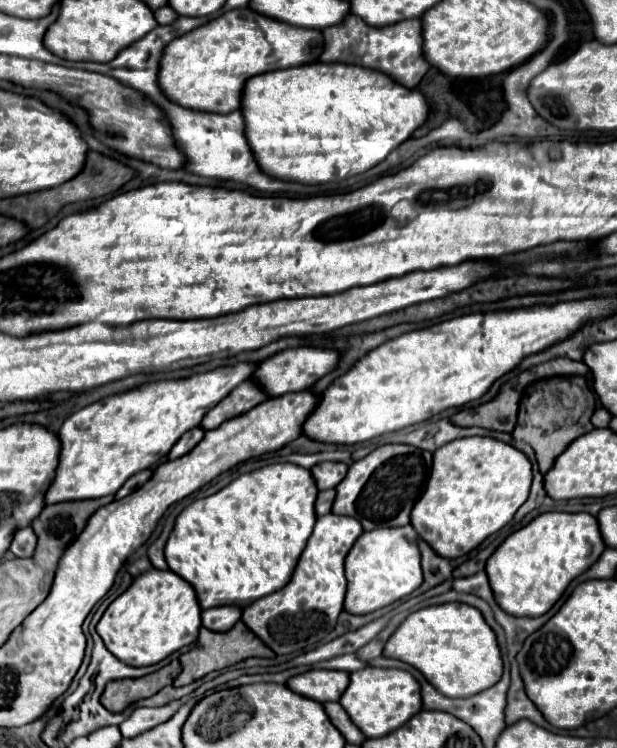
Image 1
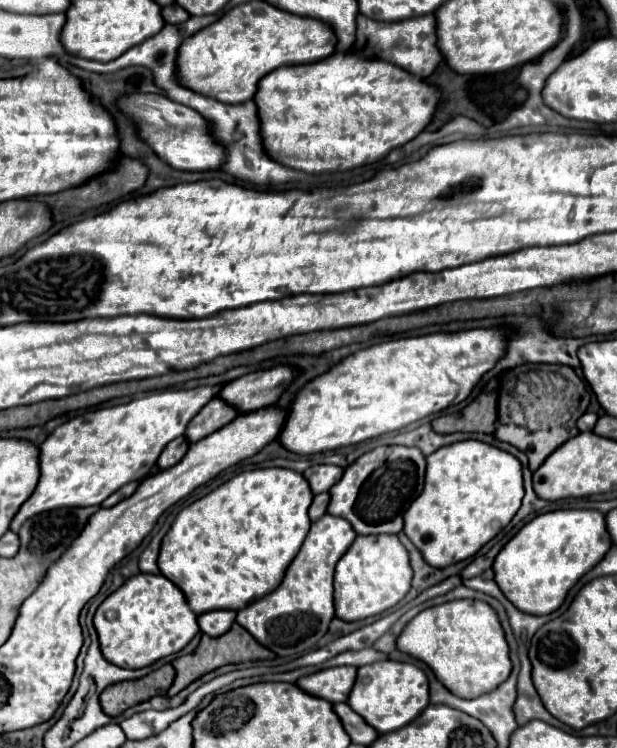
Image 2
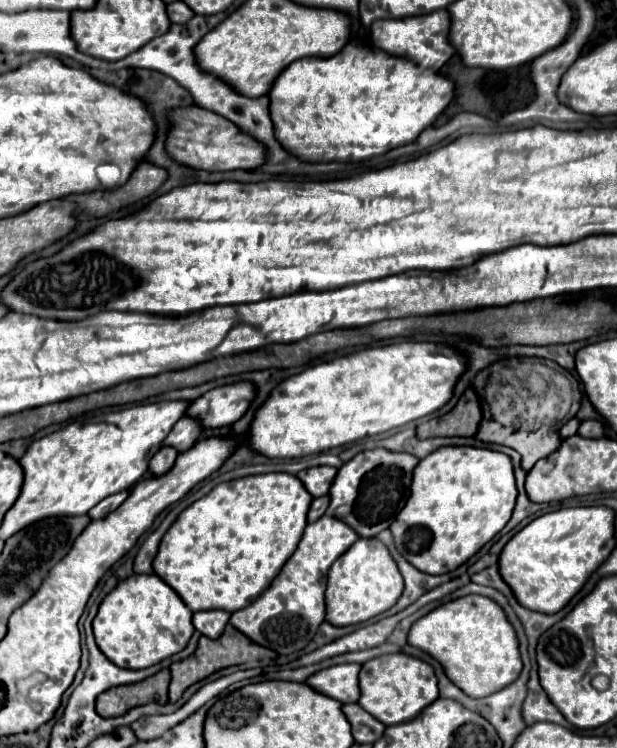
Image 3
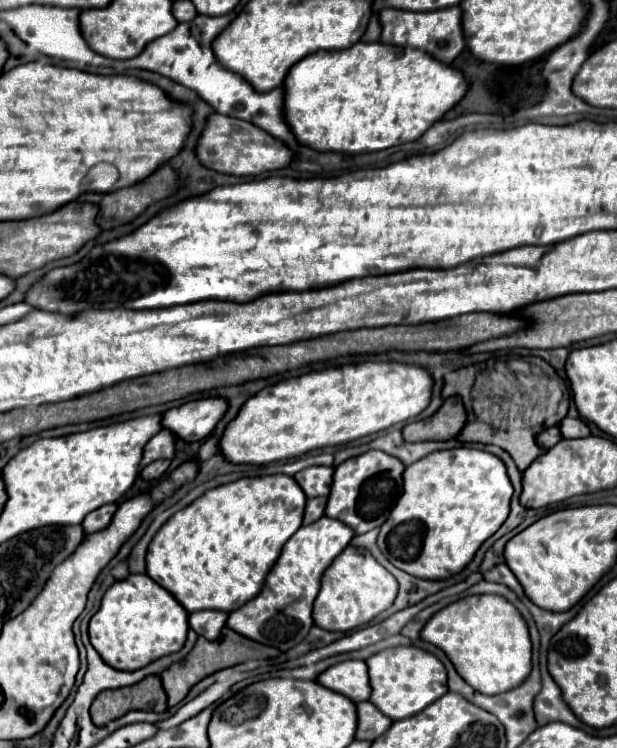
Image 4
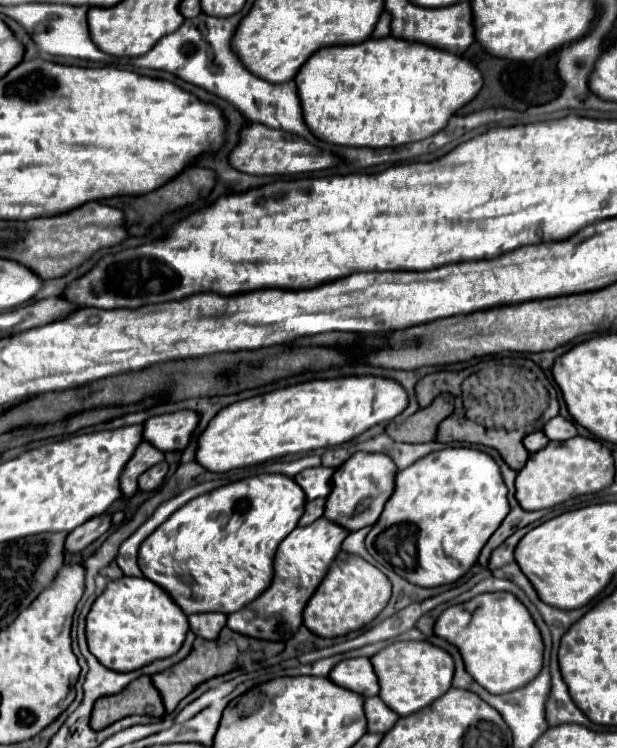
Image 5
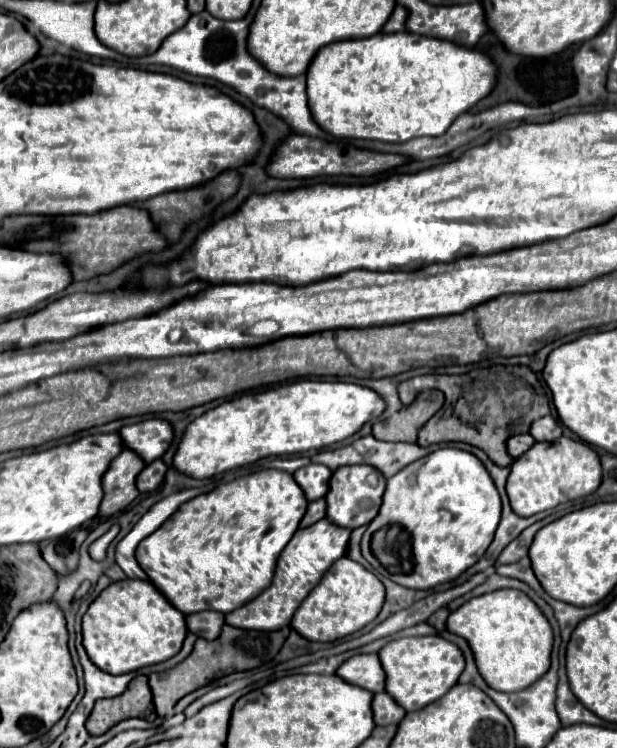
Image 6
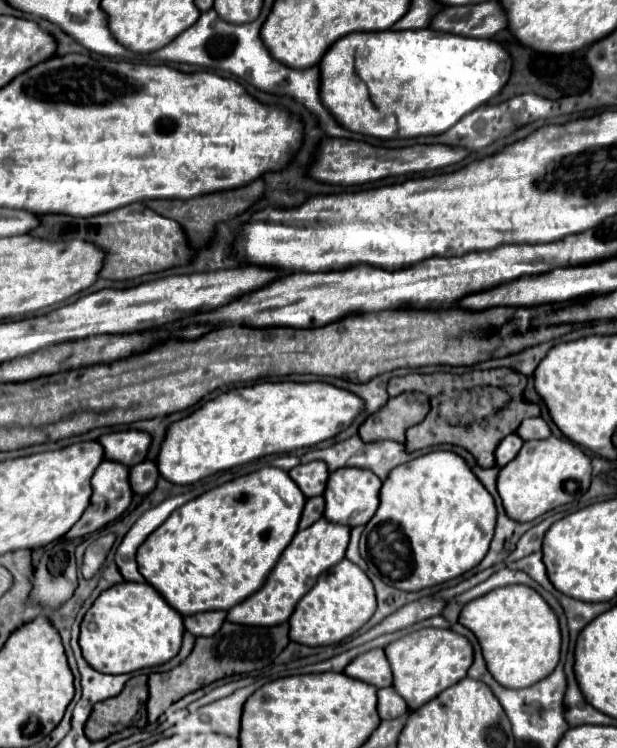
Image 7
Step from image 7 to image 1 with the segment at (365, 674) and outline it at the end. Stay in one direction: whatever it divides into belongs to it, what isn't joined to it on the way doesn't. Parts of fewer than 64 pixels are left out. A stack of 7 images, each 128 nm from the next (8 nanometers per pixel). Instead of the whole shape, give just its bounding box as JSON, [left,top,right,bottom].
[288,670,350,702]

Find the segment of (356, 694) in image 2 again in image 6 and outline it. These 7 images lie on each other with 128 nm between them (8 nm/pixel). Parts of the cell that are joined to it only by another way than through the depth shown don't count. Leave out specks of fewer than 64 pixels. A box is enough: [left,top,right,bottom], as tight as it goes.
[380,636,466,710]

